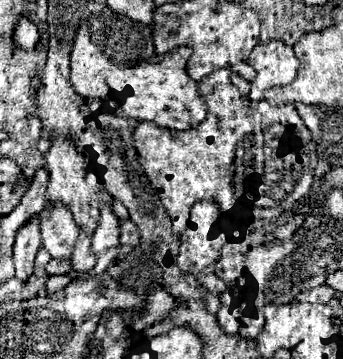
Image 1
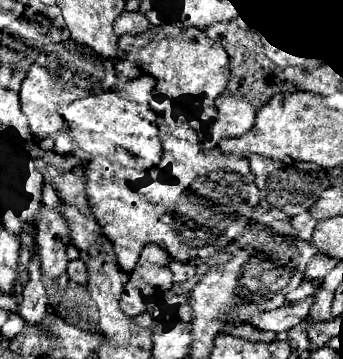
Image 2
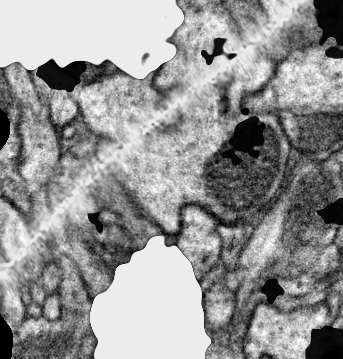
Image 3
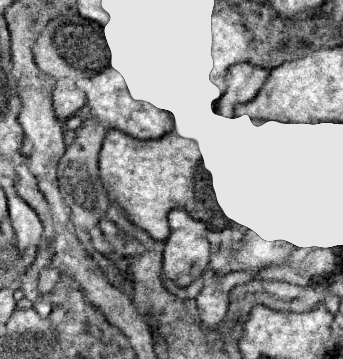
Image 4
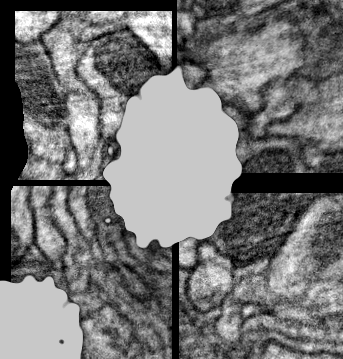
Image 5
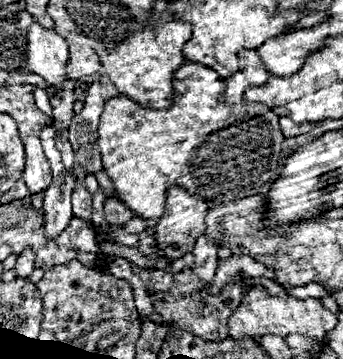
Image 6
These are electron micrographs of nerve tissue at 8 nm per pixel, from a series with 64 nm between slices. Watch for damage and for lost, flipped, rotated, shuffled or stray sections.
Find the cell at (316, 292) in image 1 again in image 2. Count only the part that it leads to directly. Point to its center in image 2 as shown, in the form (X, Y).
(249, 333)

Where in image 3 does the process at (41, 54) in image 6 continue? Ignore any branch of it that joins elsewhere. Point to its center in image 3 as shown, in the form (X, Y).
(42, 155)

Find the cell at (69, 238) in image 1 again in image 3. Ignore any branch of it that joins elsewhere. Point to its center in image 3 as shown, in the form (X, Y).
(12, 225)

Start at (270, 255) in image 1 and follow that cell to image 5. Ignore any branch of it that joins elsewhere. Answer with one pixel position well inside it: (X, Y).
(318, 245)

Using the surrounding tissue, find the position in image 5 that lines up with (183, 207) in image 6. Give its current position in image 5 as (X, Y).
(215, 263)

